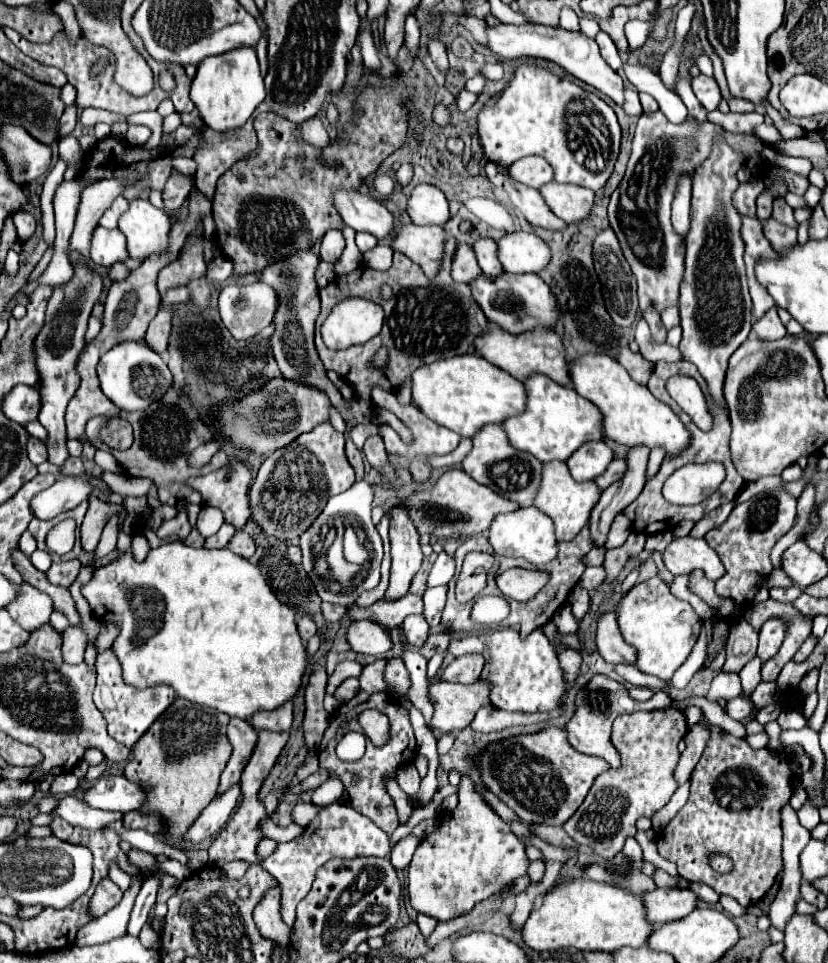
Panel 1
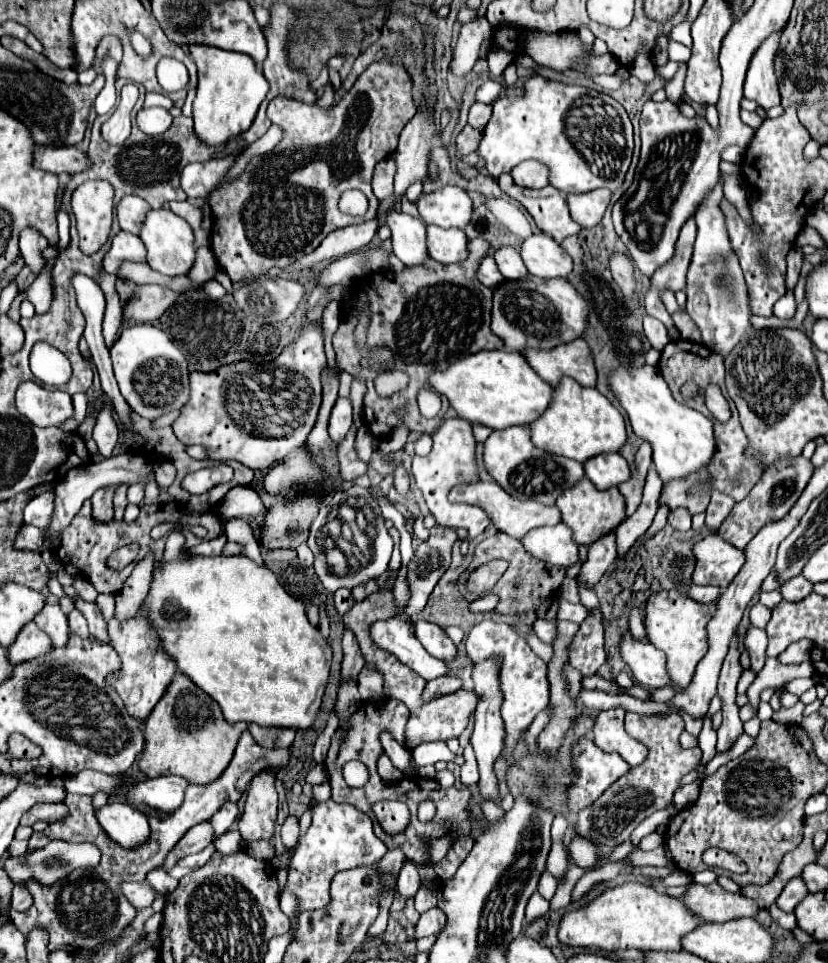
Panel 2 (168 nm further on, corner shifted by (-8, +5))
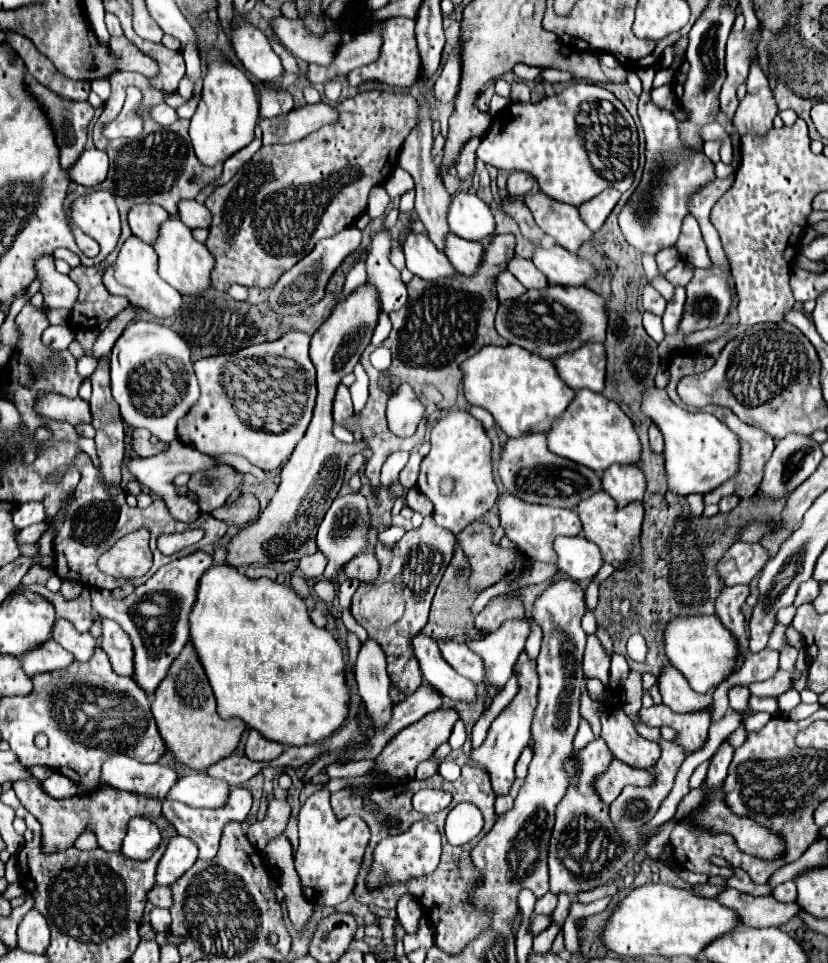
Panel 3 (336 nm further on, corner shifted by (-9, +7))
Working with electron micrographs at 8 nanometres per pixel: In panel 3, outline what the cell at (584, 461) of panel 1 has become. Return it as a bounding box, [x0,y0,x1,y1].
[602,465,644,505]

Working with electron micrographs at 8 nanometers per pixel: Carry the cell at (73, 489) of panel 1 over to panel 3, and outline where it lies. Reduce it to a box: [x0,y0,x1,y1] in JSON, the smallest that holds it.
[12,501,46,529]

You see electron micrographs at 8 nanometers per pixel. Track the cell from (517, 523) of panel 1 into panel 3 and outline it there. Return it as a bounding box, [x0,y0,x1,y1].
[552,535,604,581]

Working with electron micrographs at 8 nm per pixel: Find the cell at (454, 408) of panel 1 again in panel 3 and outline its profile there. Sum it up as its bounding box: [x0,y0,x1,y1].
[460,345,574,437]

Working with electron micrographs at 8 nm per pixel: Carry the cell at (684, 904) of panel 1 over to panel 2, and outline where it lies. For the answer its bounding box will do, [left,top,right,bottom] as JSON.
[683,883,761,923]

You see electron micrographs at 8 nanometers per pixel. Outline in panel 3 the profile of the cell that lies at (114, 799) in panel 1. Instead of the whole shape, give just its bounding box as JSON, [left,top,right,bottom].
[166,773,228,807]

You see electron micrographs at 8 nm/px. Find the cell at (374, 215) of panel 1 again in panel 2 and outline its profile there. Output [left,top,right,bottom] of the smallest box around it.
[381,211,429,267]

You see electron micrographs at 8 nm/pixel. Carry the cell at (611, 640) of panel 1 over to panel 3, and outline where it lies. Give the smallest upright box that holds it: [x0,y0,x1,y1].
[658,663,712,713]

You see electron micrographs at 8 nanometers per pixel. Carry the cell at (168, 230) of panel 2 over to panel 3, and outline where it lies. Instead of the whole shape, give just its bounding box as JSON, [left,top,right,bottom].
[152,215,212,295]

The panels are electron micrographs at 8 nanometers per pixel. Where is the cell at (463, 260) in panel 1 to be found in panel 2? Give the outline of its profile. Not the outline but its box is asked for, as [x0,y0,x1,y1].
[477,255,505,287]

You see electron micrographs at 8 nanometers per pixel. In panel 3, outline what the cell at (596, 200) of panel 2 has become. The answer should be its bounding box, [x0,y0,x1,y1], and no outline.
[580,189,620,231]

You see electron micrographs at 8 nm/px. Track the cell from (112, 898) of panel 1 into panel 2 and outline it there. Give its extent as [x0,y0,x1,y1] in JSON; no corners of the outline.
[121,881,157,909]

